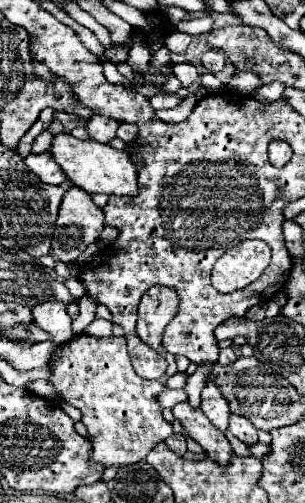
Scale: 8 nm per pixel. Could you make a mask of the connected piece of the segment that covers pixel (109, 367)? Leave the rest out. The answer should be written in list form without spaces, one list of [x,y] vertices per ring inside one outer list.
[[[76,334],[66,344],[58,344],[50,356],[50,378],[48,382],[56,388],[56,392],[72,406],[82,412],[82,422],[88,430],[88,440],[92,444],[90,460],[102,464],[104,468],[110,466],[126,466],[136,464],[146,458],[150,448],[164,442],[168,436],[174,434],[174,428],[162,416],[162,406],[158,402],[158,394],[166,390],[166,380],[170,376],[162,376],[160,380],[146,380],[140,378],[128,358],[128,346],[124,336],[106,336],[96,338],[90,334]]]

